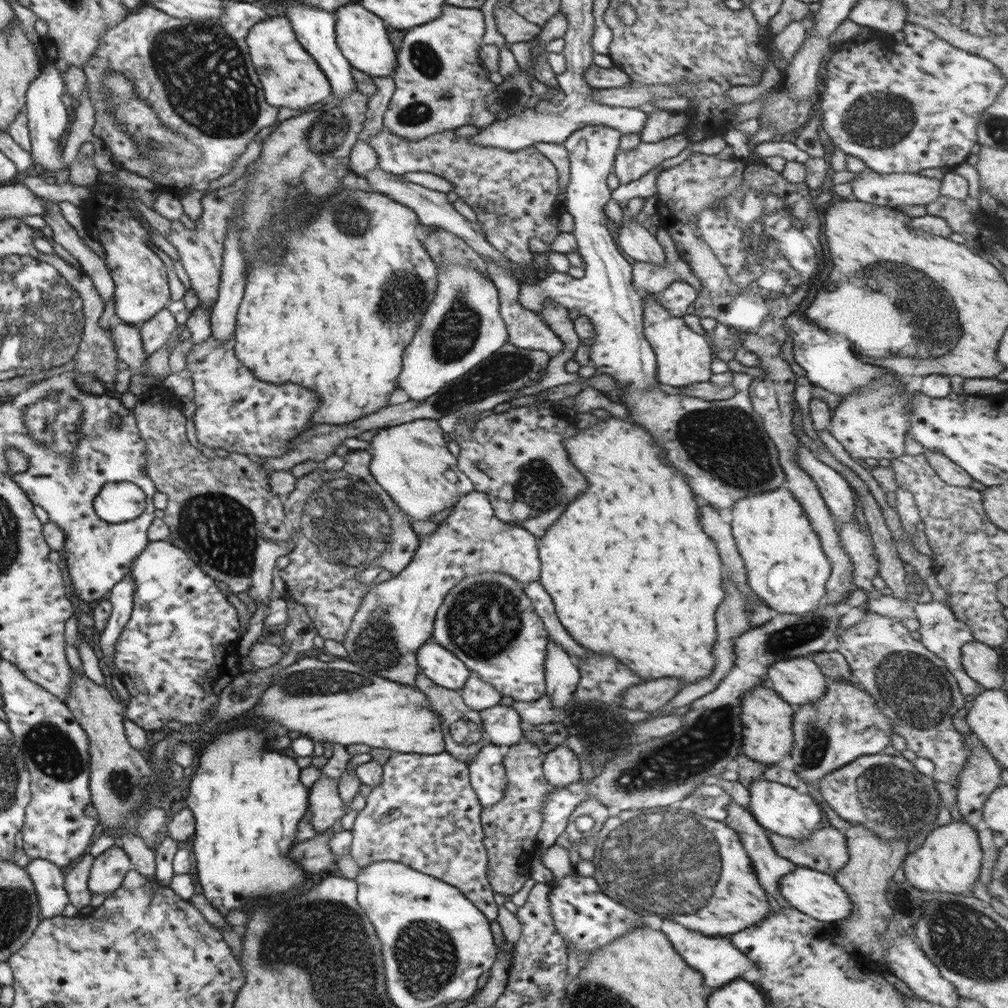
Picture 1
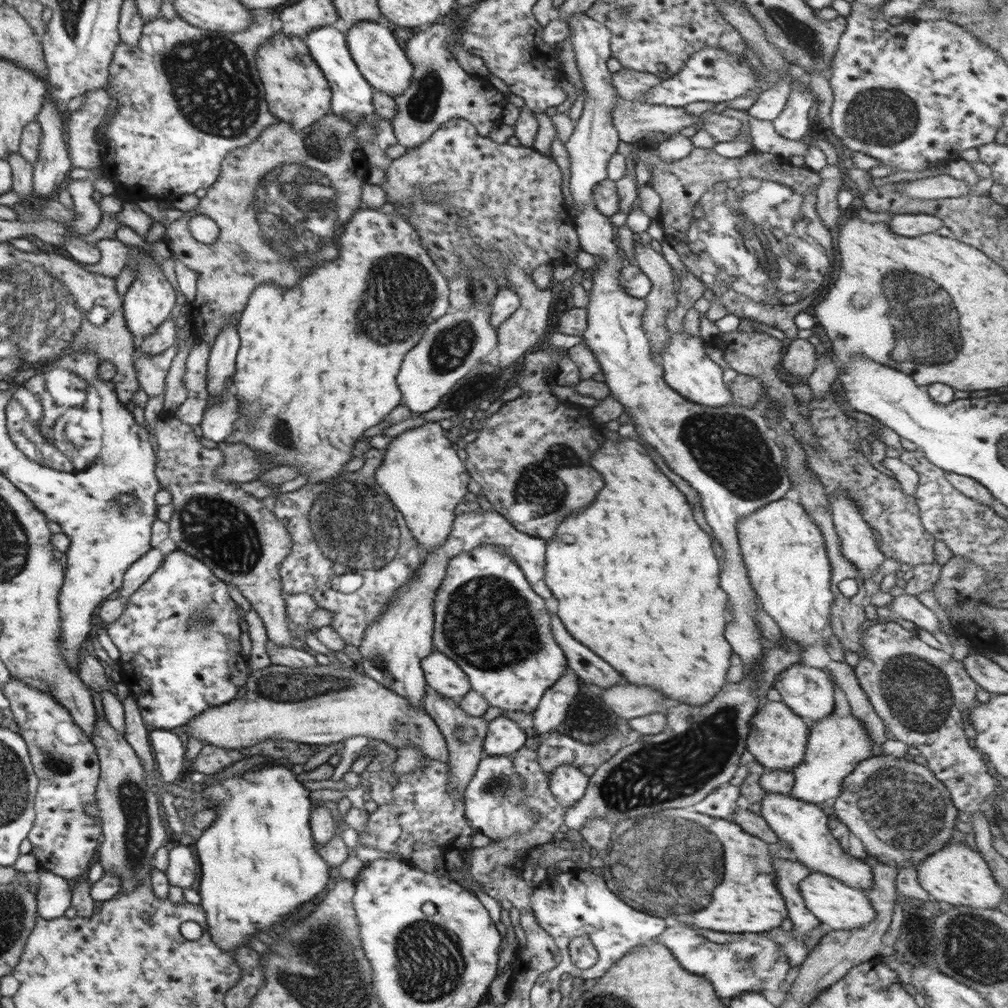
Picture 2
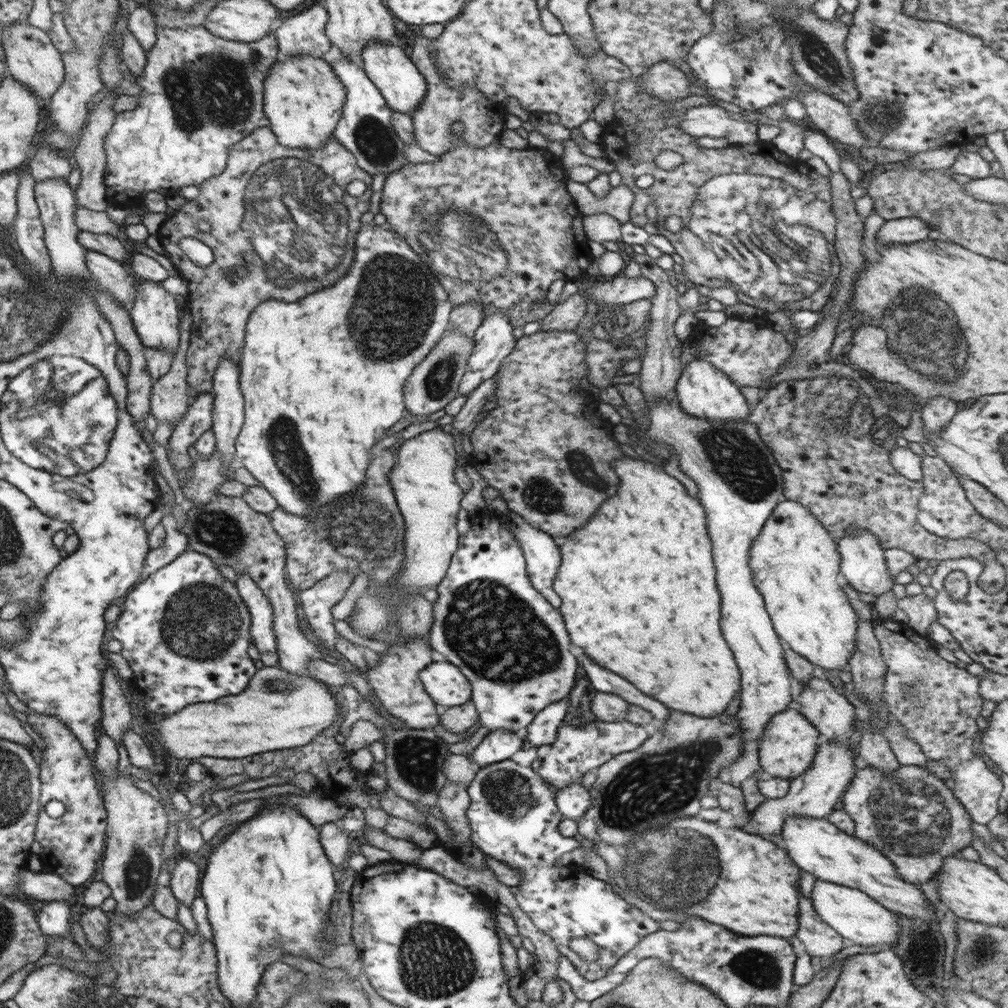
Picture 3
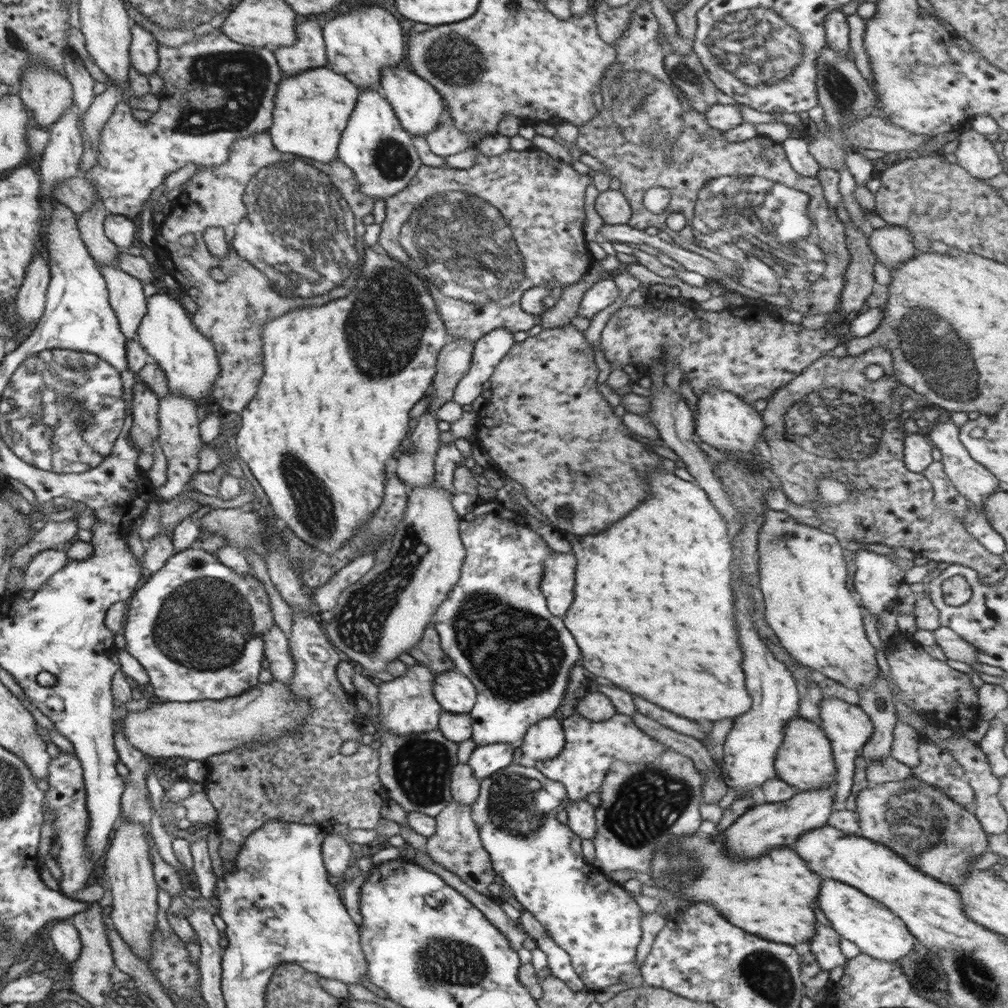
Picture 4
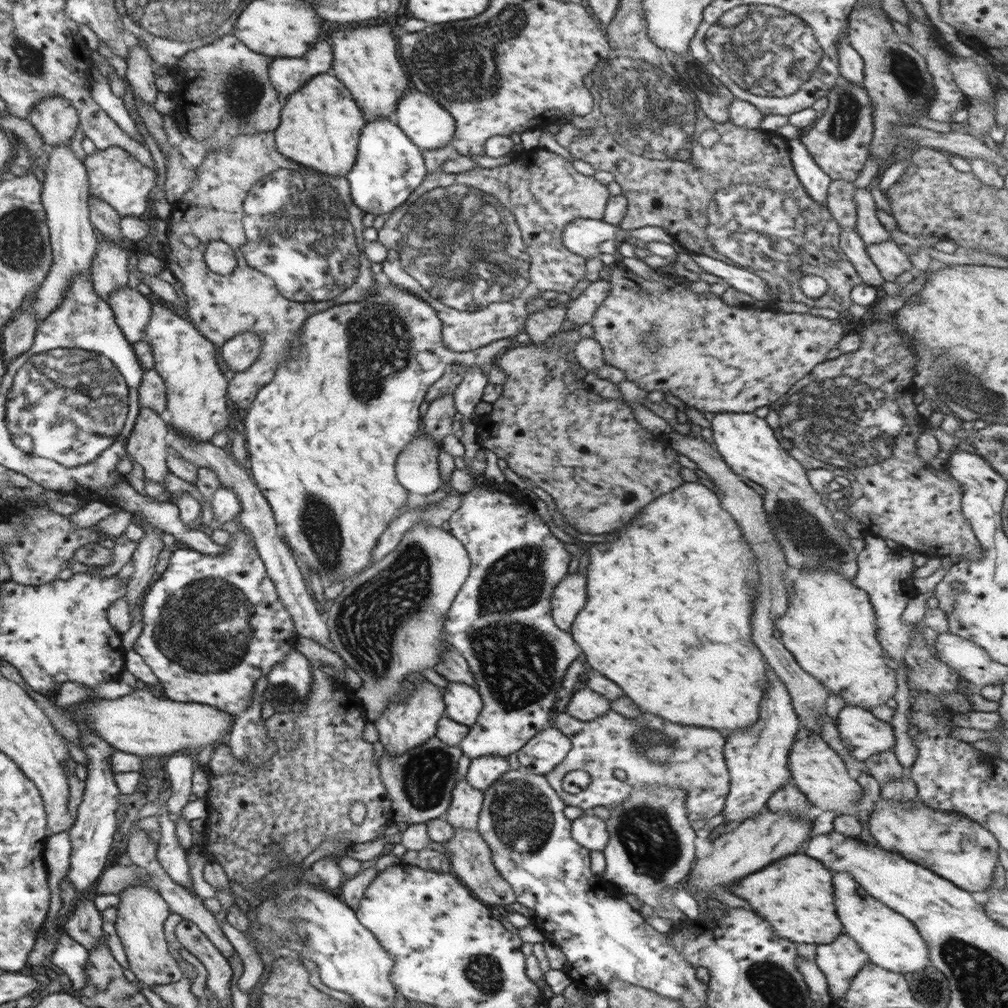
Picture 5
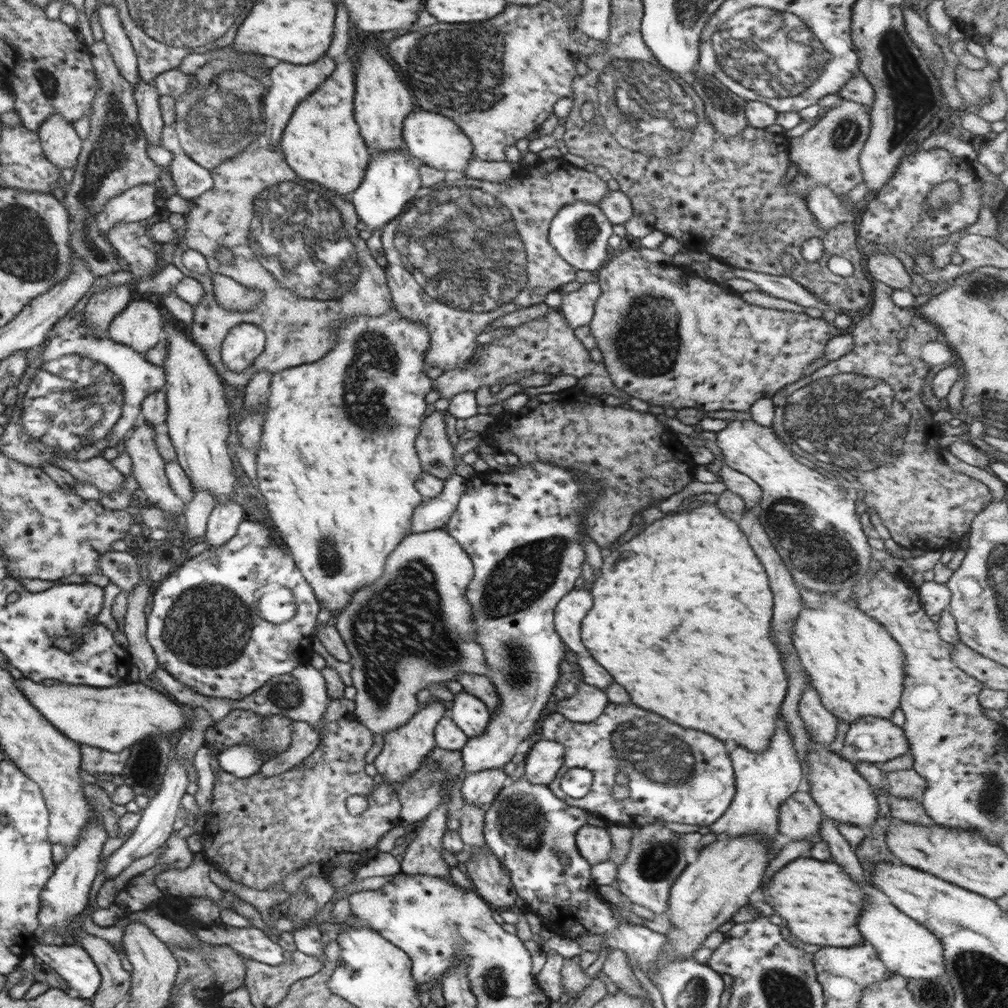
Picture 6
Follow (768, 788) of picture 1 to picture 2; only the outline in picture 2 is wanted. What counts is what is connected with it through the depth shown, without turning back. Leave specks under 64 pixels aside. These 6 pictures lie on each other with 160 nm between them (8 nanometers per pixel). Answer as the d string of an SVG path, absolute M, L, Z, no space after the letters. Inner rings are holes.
M768 792L761 804L759 815L764 818L778 838L787 844L787 848L793 850L793 854L802 864L814 868L815 872L836 877L855 889L866 890L873 885L871 866L864 862L863 858L856 858L841 848L839 840L830 832L830 816L817 805L796 800L789 793Z

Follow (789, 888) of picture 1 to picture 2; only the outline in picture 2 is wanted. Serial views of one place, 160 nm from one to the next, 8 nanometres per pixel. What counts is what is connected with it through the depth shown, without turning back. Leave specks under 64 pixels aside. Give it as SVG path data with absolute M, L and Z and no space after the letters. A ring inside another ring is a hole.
M814 872L799 882L799 891L808 910L826 929L835 931L865 927L875 919L875 912L864 891L844 885L836 877Z

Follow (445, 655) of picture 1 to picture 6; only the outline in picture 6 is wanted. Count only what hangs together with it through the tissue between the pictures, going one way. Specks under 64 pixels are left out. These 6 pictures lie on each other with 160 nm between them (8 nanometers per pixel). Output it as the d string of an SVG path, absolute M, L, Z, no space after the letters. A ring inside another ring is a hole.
M463 690L455 694L447 715L472 738L486 730L491 713L482 700Z

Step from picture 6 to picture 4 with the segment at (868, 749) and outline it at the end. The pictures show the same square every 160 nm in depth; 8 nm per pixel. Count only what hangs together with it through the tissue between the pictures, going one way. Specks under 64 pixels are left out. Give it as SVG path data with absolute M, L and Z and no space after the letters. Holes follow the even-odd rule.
M823 697L820 701L821 728L830 741L833 761L837 768L836 793L834 810L845 808L846 800L851 795L853 774L855 771L855 758L862 753L864 743L870 738L873 726L869 716L858 706L845 702L837 697Z

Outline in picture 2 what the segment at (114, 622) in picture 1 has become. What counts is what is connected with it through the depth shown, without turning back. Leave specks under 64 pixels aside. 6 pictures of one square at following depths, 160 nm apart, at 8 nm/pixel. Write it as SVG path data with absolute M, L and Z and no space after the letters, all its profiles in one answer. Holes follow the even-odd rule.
M170 540L164 541L159 548L154 548L142 556L131 568L123 574L122 588L118 592L118 600L120 603L128 603L130 596L136 592L140 586L148 580L148 577L158 569L160 564L164 562L164 556L168 556L170 552L177 550L177 547Z

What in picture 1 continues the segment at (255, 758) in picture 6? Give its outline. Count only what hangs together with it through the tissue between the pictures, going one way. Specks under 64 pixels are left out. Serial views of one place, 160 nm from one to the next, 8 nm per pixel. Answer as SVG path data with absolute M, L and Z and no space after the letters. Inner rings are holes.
M149 542L144 552L134 558L129 576L134 581L133 609L114 653L119 679L130 693L126 717L146 731L156 731L170 721L192 725L210 706L219 703L220 692L243 673L239 667L241 656L236 650L241 628L236 608L218 589L215 580L171 542Z

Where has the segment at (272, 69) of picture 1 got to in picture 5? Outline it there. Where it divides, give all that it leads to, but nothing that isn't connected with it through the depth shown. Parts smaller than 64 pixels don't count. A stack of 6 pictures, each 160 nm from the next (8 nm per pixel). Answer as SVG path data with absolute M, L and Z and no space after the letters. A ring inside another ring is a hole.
M331 73L314 76L284 100L275 133L278 152L327 176L346 176L356 160L359 136L367 120L352 93Z

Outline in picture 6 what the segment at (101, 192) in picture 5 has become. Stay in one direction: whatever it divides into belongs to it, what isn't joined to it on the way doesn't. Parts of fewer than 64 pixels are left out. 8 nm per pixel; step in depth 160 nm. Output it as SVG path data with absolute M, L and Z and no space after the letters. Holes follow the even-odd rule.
M138 184L122 194L110 198L103 209L95 216L100 230L106 234L116 223L135 223L144 221L156 214L155 184Z

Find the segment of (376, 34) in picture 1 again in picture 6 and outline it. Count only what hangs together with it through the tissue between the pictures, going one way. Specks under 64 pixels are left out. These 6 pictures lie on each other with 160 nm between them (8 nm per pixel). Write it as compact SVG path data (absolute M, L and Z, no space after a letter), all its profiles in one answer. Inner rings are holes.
M415 110L410 112L404 120L404 128L402 136L405 148L426 163L428 166L433 166L435 169L464 176L463 170L467 162L473 156L473 146L471 140L464 134L464 131L450 118L442 116L442 114L432 114L426 110Z

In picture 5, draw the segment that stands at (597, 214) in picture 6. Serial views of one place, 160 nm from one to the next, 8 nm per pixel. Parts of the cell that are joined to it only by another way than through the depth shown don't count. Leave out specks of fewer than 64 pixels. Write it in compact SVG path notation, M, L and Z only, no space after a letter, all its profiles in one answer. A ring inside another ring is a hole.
M579 218L567 224L563 232L563 243L575 255L584 257L585 260L600 255L598 245L606 240L627 241L631 240L630 231L625 229L625 236L619 236L617 229L620 226L610 224L603 218Z

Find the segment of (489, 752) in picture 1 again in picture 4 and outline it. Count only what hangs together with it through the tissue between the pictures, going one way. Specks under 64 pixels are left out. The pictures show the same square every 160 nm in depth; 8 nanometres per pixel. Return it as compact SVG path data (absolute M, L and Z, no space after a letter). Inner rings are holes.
M514 763L502 768L502 770L494 771L490 776L484 777L479 781L479 785L480 796L476 798L476 802L471 806L471 817L476 823L482 846L490 855L493 869L510 886L510 890L512 890L517 902L522 904L526 911L531 912L534 918L547 930L549 937L570 955L573 969L582 979L588 990L597 992L612 984L616 985L621 982L626 982L628 988L646 986L641 975L641 966L638 967L635 961L636 948L638 948L640 938L642 938L641 920L645 913L641 910L641 906L629 895L625 887L612 880L593 864L590 865L586 862L583 858L581 838L576 833L573 833L568 825L557 821L556 813L565 807L565 803L567 803L567 790L565 786L562 783L546 778L536 767L526 767Z

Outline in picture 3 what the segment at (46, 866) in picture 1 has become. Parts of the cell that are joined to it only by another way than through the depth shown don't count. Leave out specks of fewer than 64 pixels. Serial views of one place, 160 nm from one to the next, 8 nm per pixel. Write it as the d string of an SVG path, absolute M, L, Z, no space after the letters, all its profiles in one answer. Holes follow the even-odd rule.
M45 901L40 903L39 923L45 933L55 937L70 934L70 904L68 901Z

